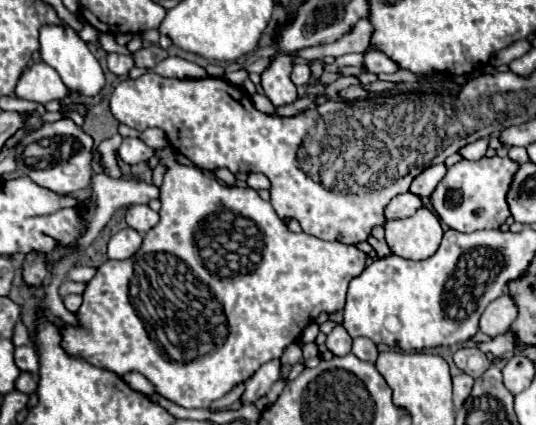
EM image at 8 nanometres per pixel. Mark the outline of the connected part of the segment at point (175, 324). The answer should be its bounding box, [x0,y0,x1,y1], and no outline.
[56,147,366,409]

